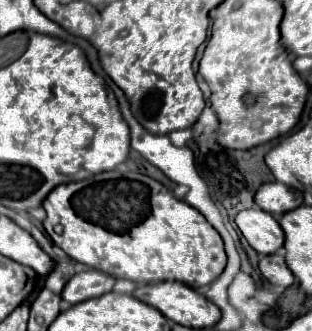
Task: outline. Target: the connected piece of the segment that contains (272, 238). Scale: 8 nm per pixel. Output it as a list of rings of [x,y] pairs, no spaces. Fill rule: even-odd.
[[[251,208],[239,212],[235,222],[255,252],[273,254],[283,246],[285,236],[273,214],[263,212],[261,208]]]

